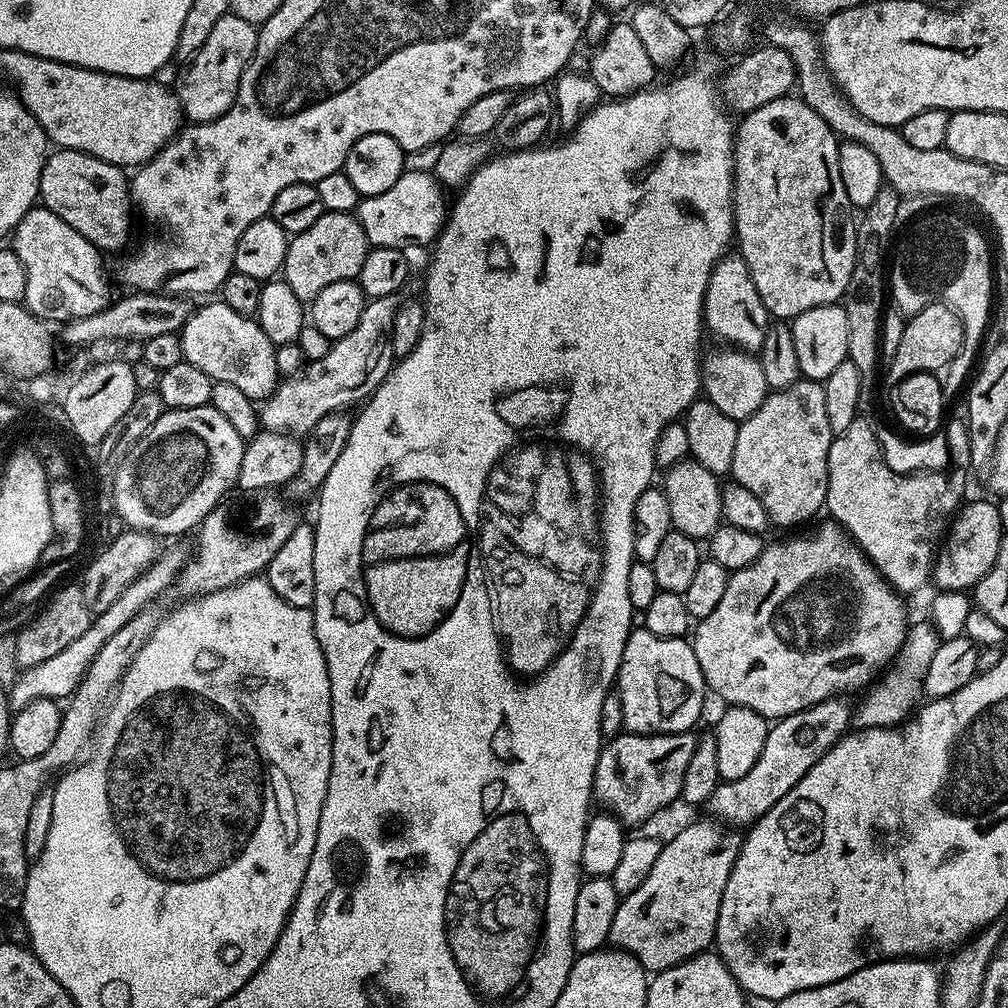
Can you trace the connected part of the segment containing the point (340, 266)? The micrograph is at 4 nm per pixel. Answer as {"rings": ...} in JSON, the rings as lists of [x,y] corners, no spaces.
{"rings":[[[323,212],[310,230],[297,232],[289,239],[282,279],[300,300],[310,302],[334,282],[356,280],[362,270],[362,262],[366,262],[369,247],[366,234],[353,213]]]}

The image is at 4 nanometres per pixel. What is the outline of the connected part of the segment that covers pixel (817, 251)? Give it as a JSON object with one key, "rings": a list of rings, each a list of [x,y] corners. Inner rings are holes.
{"rings":[[[787,94],[777,100],[758,106],[753,112],[747,113],[744,120],[734,132],[734,151],[732,153],[732,223],[734,240],[740,248],[738,254],[746,262],[750,270],[750,278],[754,286],[758,286],[758,298],[766,306],[769,317],[780,322],[791,321],[793,316],[806,310],[814,310],[814,306],[826,306],[837,303],[843,297],[846,286],[850,282],[850,274],[856,265],[856,226],[854,209],[850,198],[846,198],[846,190],[842,186],[842,174],[838,174],[838,150],[840,144],[836,133],[826,126],[826,122],[804,100],[795,95]]]}

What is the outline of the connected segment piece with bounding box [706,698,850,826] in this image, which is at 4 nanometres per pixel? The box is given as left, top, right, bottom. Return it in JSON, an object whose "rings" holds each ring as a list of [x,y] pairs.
{"rings":[[[840,698],[823,700],[805,712],[795,712],[775,721],[766,734],[766,746],[762,746],[758,762],[754,762],[742,778],[720,783],[708,799],[707,811],[712,811],[711,815],[717,821],[728,826],[751,826],[761,820],[775,804],[786,798],[786,794],[790,794],[790,790],[794,790],[794,786],[798,786],[798,782],[802,782],[805,774],[849,731],[850,708],[842,701]]]}

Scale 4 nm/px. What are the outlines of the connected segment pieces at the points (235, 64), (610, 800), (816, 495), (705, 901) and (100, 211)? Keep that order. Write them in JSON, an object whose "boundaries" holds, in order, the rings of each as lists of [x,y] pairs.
{"boundaries":[[[[231,10],[218,18],[217,24],[210,29],[206,42],[202,42],[198,54],[185,67],[189,68],[185,70],[178,87],[180,107],[191,123],[205,124],[225,116],[230,110],[242,82],[242,74],[256,49],[257,31],[257,25],[246,22],[246,18],[238,18]]],[[[695,731],[667,732],[661,736],[621,734],[611,737],[601,747],[598,766],[594,770],[592,790],[597,801],[605,804],[621,824],[644,824],[671,800],[680,800],[682,774],[690,762],[696,741]]],[[[801,378],[788,388],[769,391],[762,406],[739,425],[730,476],[756,495],[769,521],[775,527],[792,528],[821,511],[828,498],[828,459],[834,435],[826,418],[823,383]]],[[[708,820],[686,825],[669,844],[665,843],[658,854],[658,862],[654,862],[650,874],[646,874],[646,882],[642,882],[642,886],[638,886],[638,890],[634,890],[629,896],[623,897],[614,914],[609,941],[615,947],[636,956],[644,971],[649,974],[678,966],[691,956],[697,956],[713,947],[722,890],[726,890],[726,878],[730,878],[730,870],[738,858],[742,840],[739,835],[736,837],[732,833],[735,831],[725,830],[719,823]]],[[[69,148],[53,151],[44,163],[38,200],[43,207],[58,214],[66,226],[74,226],[95,248],[108,253],[127,246],[132,232],[134,201],[129,177],[117,164]]]]}

